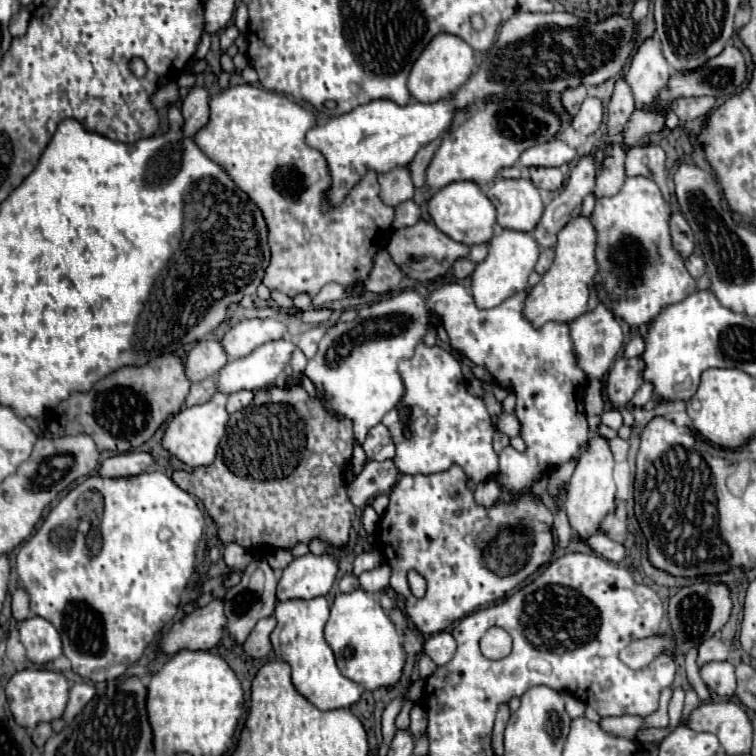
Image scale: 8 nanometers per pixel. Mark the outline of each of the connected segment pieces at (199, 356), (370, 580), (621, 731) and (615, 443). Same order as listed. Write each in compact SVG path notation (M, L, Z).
M201 340L197 342L185 356L185 374L191 382L201 382L227 364L227 356L219 342L215 340Z
M383 564L377 570L363 572L359 576L359 584L365 592L381 592L387 586L387 578L389 578L389 568Z
M619 716L619 718L603 718L601 728L609 734L623 736L623 738L635 738L637 730L641 728L645 718L641 716Z
M609 440L609 446L611 446L611 452L613 452L615 460L625 460L627 458L629 444L625 440Z

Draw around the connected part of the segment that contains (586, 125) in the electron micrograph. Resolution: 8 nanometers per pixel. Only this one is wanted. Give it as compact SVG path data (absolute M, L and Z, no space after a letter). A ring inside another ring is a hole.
M587 98L573 118L573 128L581 134L593 134L603 122L603 106L599 98Z

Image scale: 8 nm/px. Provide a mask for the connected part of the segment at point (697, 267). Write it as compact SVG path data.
M691 254L691 256L685 260L685 266L687 266L687 270L689 270L689 274L691 274L693 278L701 278L703 272L705 272L705 262L703 262L703 258L701 258L701 256L695 256L695 254Z

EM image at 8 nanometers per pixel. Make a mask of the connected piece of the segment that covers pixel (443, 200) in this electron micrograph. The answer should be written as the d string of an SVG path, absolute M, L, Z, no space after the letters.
M451 182L439 192L431 196L427 202L429 216L433 224L453 238L455 242L463 242L467 246L489 242L493 236L493 226L495 226L495 206L489 202L489 198L481 192L481 188L475 182Z

